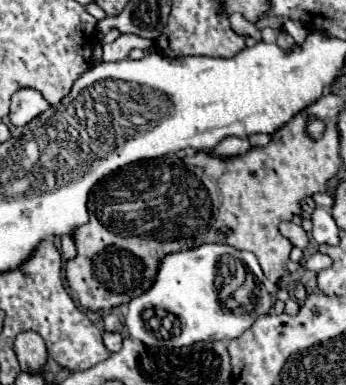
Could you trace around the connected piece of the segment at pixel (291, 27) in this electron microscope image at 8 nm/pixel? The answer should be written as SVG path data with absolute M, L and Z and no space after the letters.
M288 22L284 26L284 32L288 32L296 40L296 44L302 44L306 40L306 36L308 36L308 28L304 24L300 24L300 22Z

